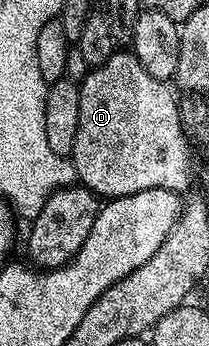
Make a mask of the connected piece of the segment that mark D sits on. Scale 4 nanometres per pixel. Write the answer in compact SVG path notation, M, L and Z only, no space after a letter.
M114 52L111 60L107 60L107 64L92 67L89 75L79 85L81 87L79 92L79 132L75 132L75 148L71 155L73 166L77 170L77 182L105 200L131 196L135 192L143 192L151 188L184 191L184 186L189 182L189 173L193 170L193 158L189 155L189 142L185 139L187 126L181 121L181 103L178 95L173 95L174 87L164 78L151 76L151 72L147 72L147 68L143 68L137 55L132 52Z

